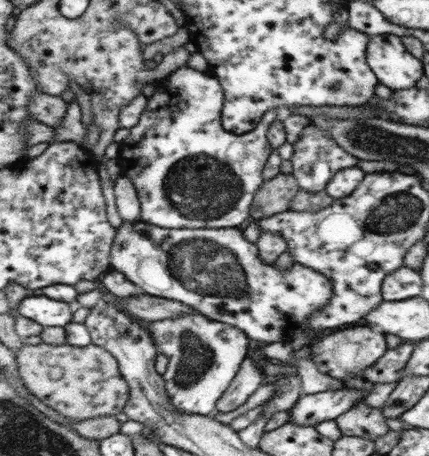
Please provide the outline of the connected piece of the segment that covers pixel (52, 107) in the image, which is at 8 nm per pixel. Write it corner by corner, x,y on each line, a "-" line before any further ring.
36,91
36,95
30,98
28,112
32,118
47,126
62,125
69,107
62,97

